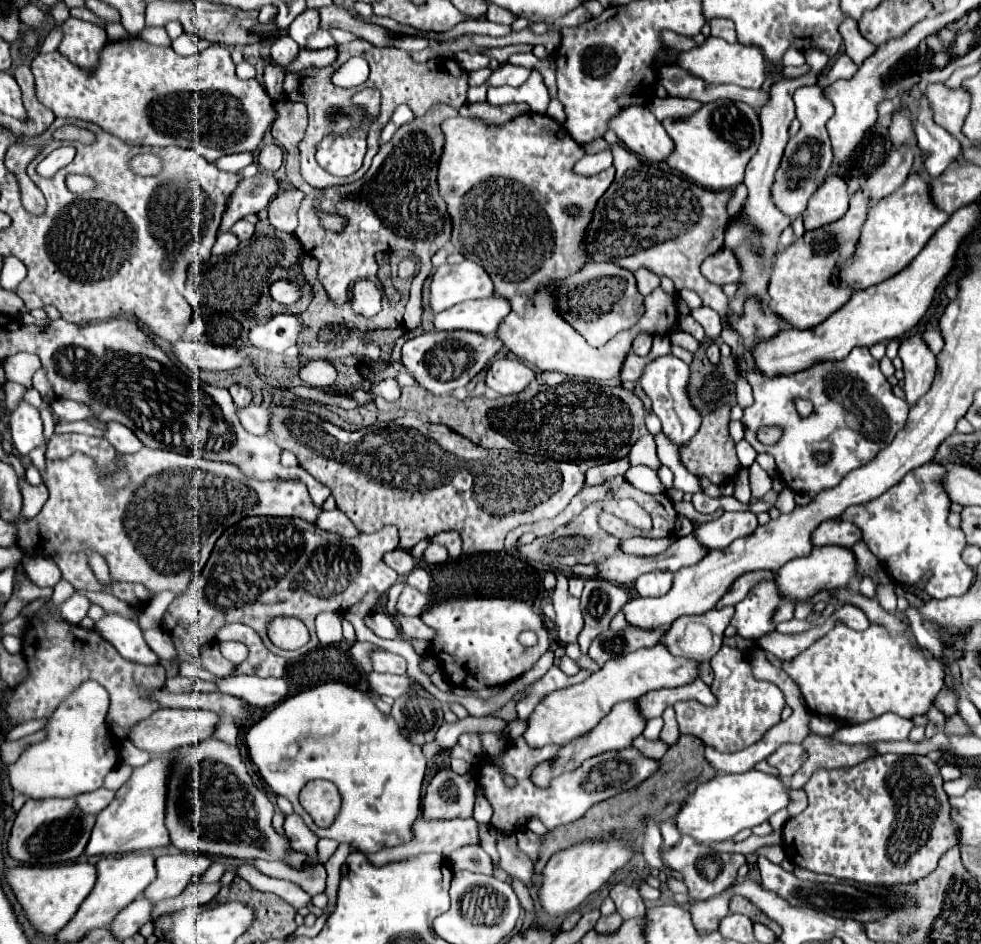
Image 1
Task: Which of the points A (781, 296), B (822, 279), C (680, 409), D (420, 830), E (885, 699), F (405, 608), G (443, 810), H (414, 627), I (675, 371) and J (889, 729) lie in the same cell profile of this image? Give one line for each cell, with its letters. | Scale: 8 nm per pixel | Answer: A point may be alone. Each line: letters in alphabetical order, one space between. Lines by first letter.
A B
C I
D
E
F
G
H
J

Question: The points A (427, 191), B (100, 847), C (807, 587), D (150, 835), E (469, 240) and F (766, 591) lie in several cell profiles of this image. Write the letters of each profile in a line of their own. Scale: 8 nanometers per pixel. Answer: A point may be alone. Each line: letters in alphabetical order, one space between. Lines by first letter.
A
B D
C
E
F

